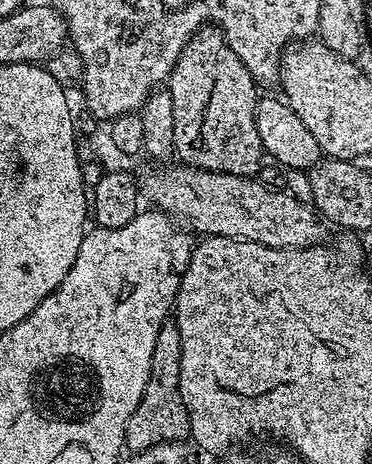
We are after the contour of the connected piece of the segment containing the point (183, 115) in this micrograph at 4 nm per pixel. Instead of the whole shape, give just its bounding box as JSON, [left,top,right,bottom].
[166,25,266,176]

